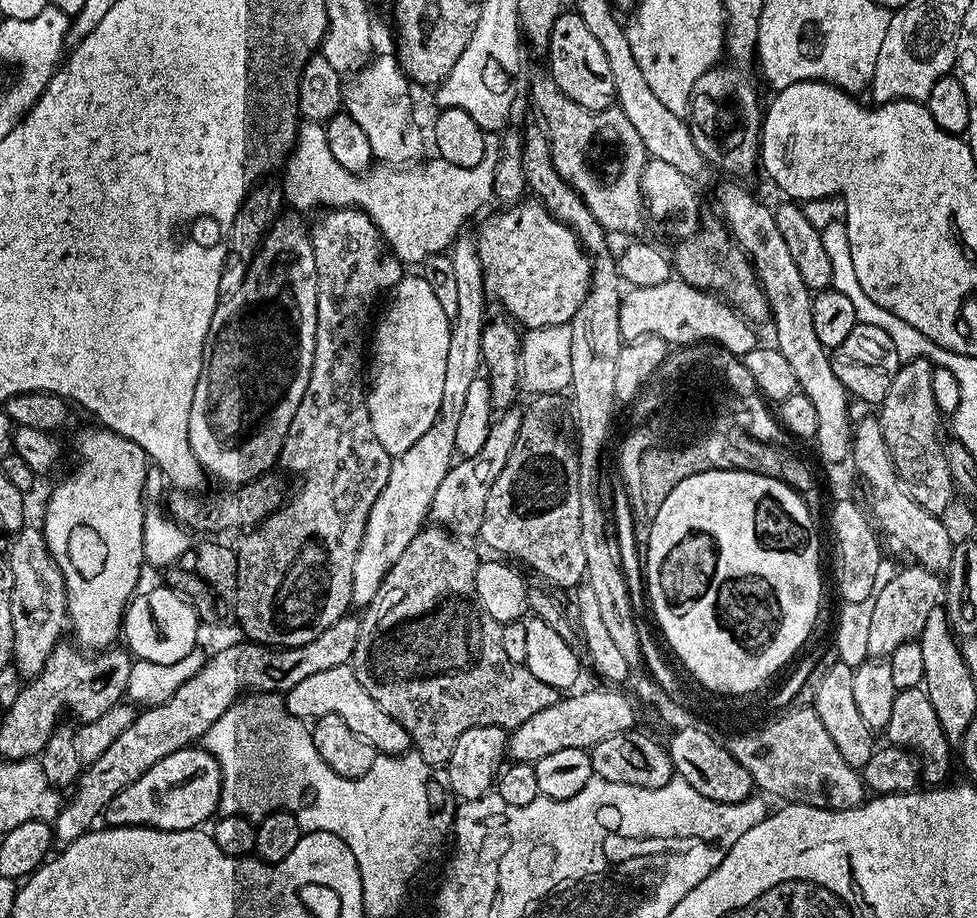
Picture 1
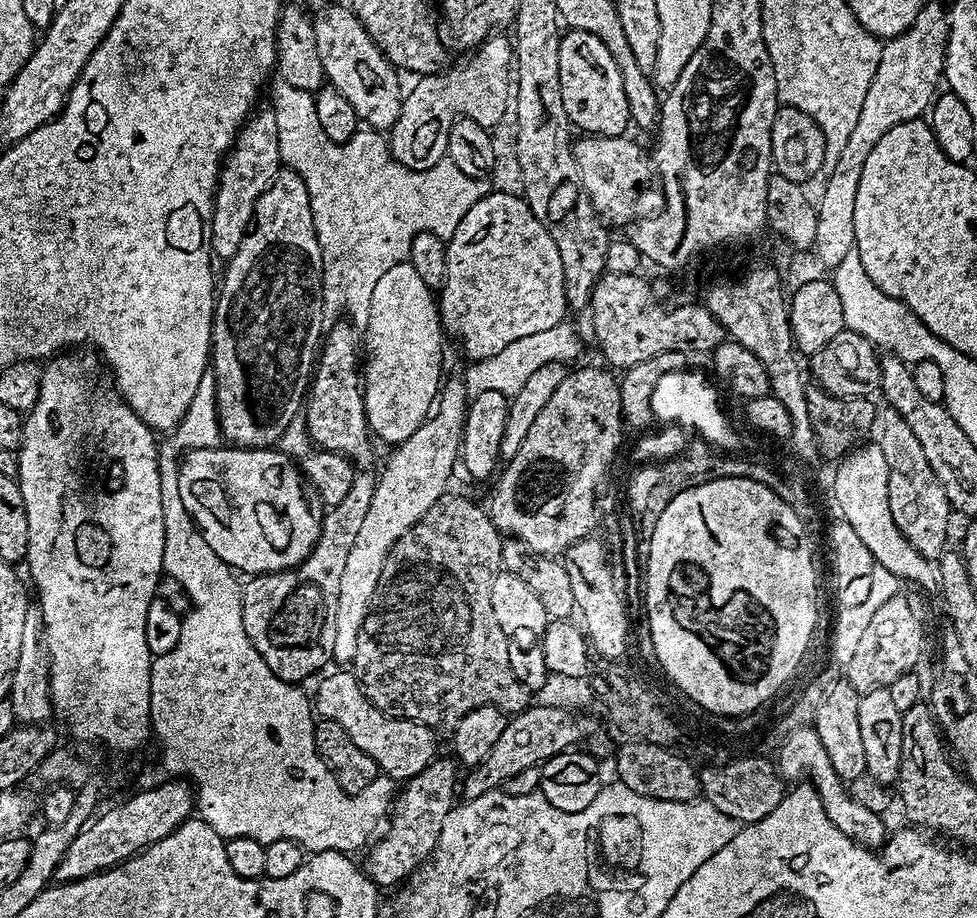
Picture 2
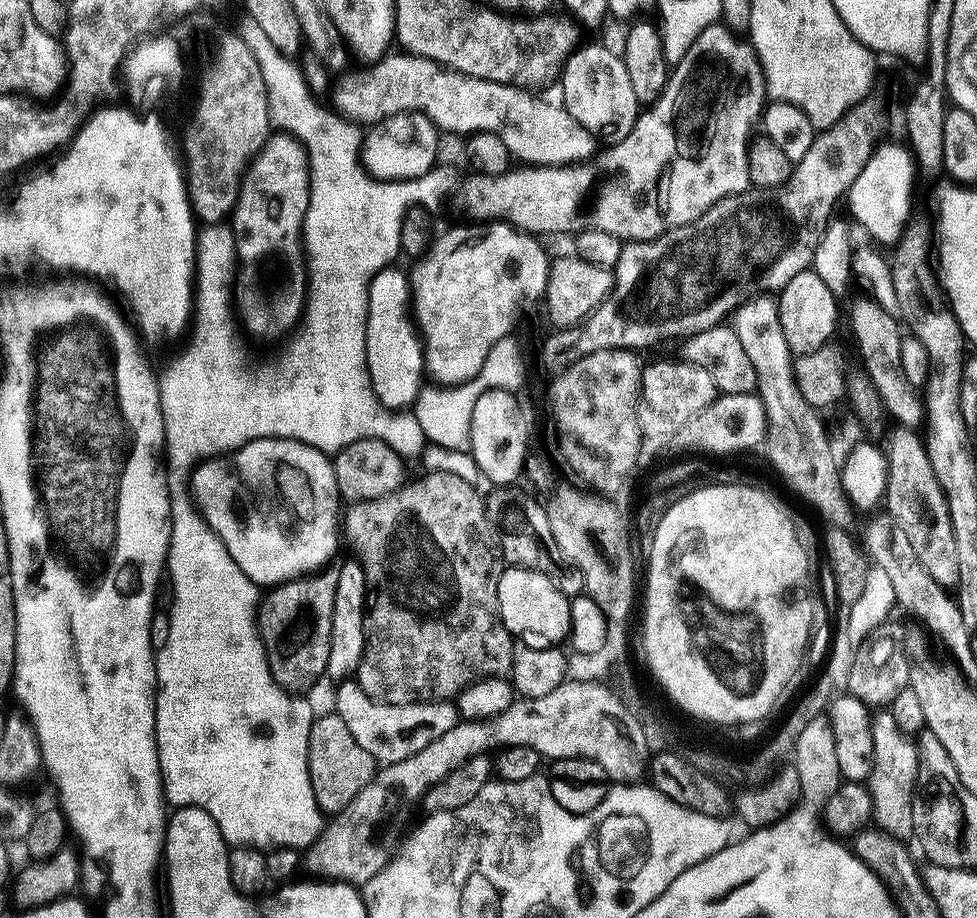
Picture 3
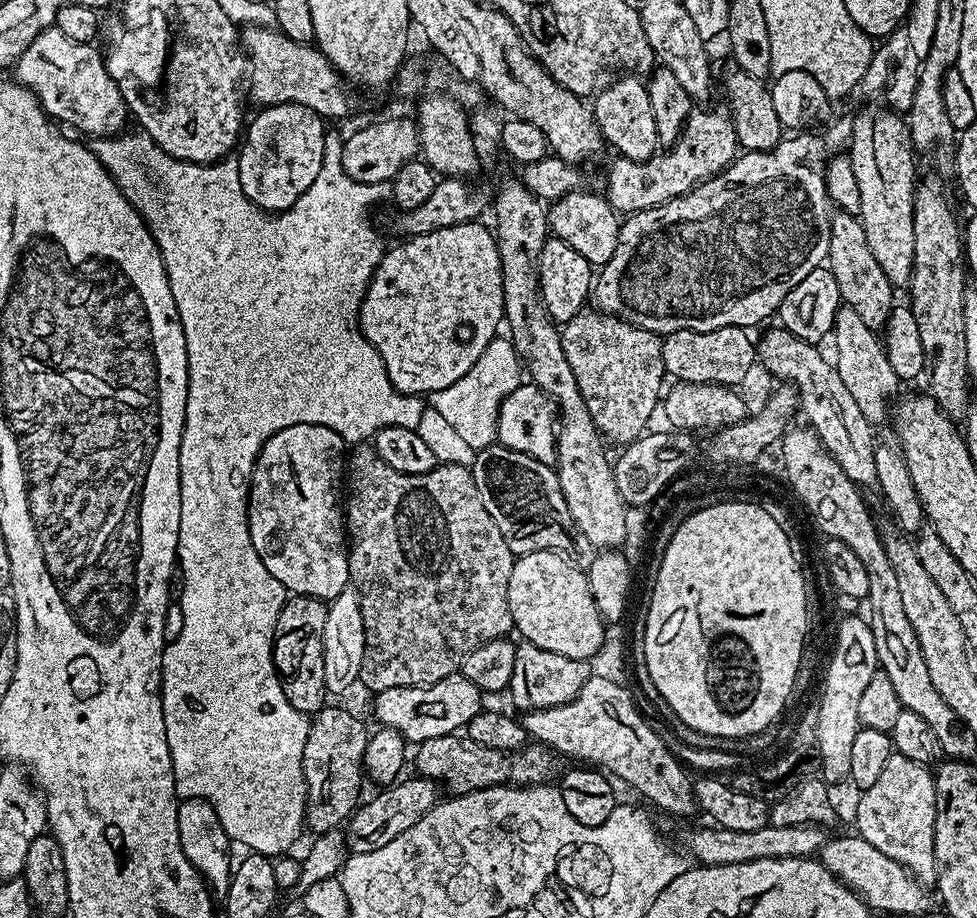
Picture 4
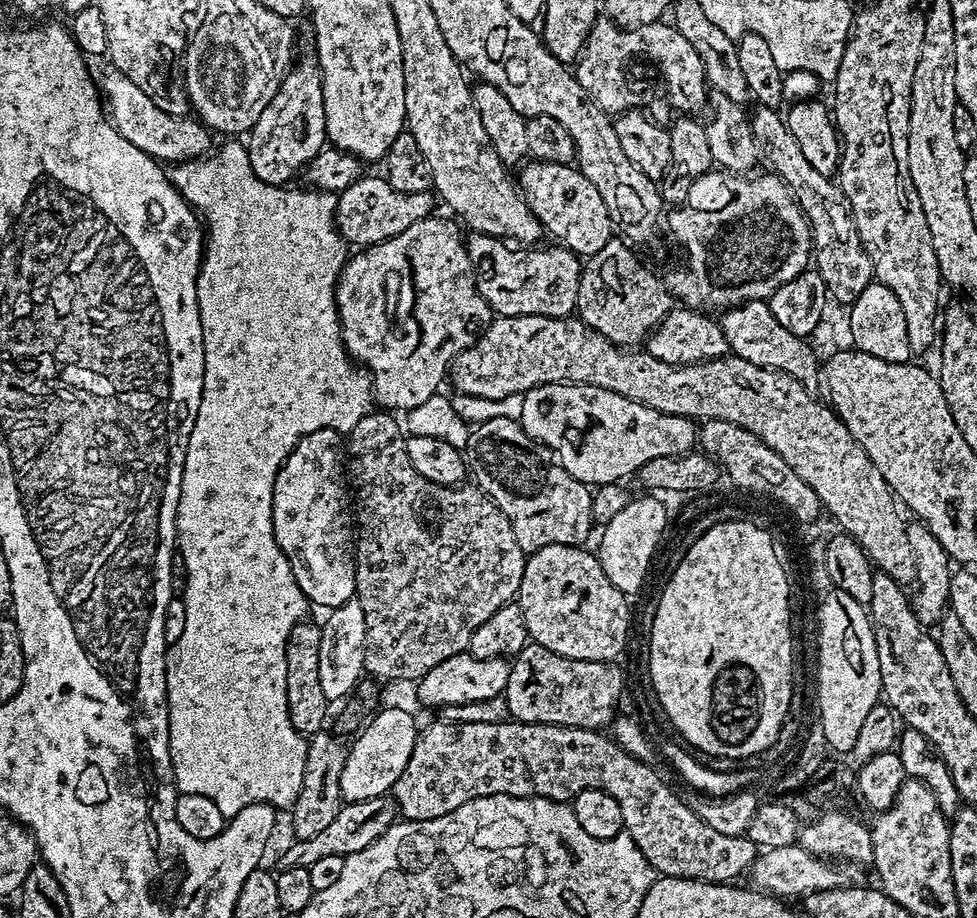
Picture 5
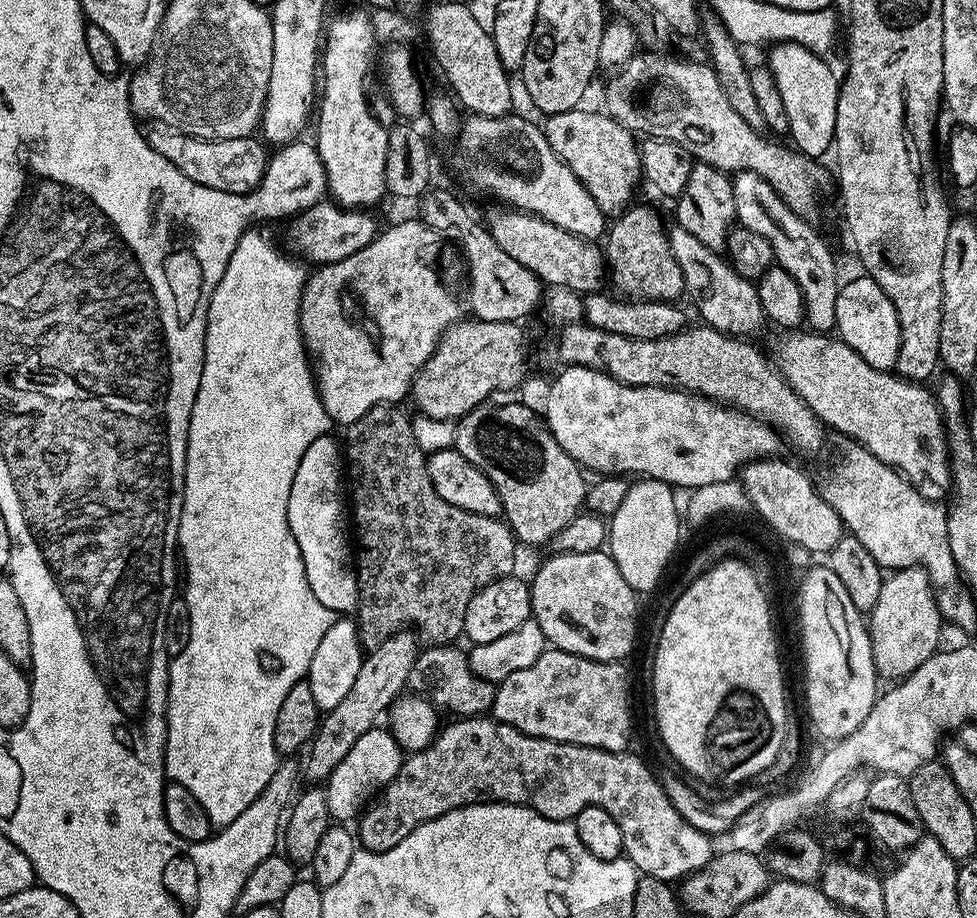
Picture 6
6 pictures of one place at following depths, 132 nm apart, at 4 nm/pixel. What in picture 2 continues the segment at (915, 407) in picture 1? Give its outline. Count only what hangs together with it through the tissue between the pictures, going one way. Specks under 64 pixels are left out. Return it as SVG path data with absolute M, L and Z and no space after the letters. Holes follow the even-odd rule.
M887 406L875 409L871 435L874 443L882 448L889 471L888 500L893 525L904 536L906 542L924 559L939 561L946 551L946 518L952 508L946 498L946 490L942 490L942 482L930 470L930 462L926 462L926 453L922 446L918 446L918 438L910 431L910 426L893 410Z

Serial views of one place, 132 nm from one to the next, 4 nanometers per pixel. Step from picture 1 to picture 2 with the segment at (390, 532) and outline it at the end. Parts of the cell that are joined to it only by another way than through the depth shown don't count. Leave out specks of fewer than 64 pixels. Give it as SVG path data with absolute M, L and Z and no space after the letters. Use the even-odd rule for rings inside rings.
M445 379L442 384L448 389L445 393L444 404L441 405L440 416L436 420L428 418L420 425L410 438L406 438L395 449L396 452L384 464L384 473L375 481L374 498L370 498L370 510L366 510L366 518L354 537L354 547L346 557L346 567L342 573L342 582L338 586L338 610L334 610L334 654L332 660L337 665L351 665L354 650L358 650L358 638L362 630L362 622L372 605L374 590L378 586L378 578L384 573L384 563L392 552L394 545L405 539L406 530L411 530L415 524L423 521L424 515L436 505L437 500L445 495L448 479L452 476L452 467L457 467L458 453L464 439L464 418L467 415L468 393L460 380Z

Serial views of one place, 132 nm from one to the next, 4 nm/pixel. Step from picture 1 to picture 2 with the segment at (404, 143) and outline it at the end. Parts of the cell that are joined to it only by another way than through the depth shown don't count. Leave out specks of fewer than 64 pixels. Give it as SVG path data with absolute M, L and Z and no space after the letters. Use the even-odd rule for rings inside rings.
M351 17L349 21L350 34L338 34L337 28L330 22L315 23L313 27L316 50L320 62L322 62L325 79L332 88L342 94L361 121L366 120L369 123L367 125L375 131L389 131L397 120L403 104L404 94L403 91L400 92L399 73L385 58L384 53L370 38L365 28L361 26L360 20L356 17Z

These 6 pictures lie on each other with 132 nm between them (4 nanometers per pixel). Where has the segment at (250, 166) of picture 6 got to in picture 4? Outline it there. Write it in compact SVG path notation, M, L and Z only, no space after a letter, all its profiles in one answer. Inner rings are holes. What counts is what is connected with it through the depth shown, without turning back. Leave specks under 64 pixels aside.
M56 27L46 29L24 51L14 65L15 79L29 88L44 108L44 112L57 123L68 120L72 128L88 136L112 136L127 120L130 111L126 96L120 93L117 77L110 75L105 57L96 46L74 42Z

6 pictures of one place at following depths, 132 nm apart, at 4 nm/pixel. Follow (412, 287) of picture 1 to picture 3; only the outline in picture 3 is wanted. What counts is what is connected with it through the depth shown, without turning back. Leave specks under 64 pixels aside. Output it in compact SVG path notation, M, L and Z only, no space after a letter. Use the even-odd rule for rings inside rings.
M396 266L384 268L376 275L368 291L368 321L366 322L366 356L368 358L368 375L372 384L380 384L380 392L384 392L384 400L388 404L399 404L407 409L412 404L408 396L416 399L420 395L422 382L420 375L425 375L424 350L422 341L414 327L413 317L410 315L410 280L396 269Z

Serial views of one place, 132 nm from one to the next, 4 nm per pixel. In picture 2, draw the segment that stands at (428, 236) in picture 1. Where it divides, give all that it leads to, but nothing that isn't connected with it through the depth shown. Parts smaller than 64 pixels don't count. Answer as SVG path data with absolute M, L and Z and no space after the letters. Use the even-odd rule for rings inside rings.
M277 79L275 83L270 108L276 114L278 138L284 142L280 146L280 159L304 180L310 194L316 242L320 247L320 287L325 313L345 312L353 325L363 325L378 278L409 259L416 233L434 229L435 235L441 238L452 236L470 206L485 195L485 185L462 174L462 170L447 158L430 166L430 170L410 172L385 152L381 141L380 144L376 141L377 133L372 130L357 130L344 144L331 144L326 134L322 134L322 126L318 126L315 99L302 90L294 90L294 86L284 80Z

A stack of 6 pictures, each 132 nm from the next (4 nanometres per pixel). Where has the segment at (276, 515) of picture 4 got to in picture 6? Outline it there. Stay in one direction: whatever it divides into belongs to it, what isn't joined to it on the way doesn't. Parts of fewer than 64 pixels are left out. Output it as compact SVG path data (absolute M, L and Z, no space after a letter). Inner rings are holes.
M319 436L317 440L310 442L310 446L306 446L306 454L302 454L302 462L298 462L298 470L290 486L288 525L298 542L306 570L306 582L310 582L314 598L318 598L318 602L322 602L322 606L326 606L326 610L333 614L352 614L356 611L358 582L354 567L354 548L350 543L350 512L346 507L346 464L342 459L341 441L335 440L334 436Z

